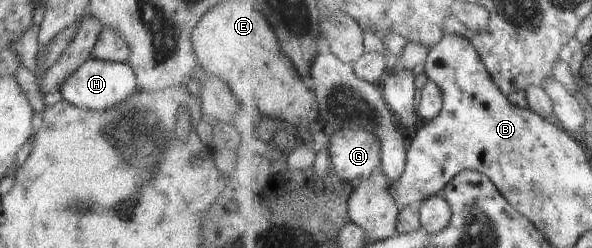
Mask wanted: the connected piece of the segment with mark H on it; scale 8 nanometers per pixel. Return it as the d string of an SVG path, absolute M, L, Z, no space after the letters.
M89 58L59 85L61 98L80 109L106 109L123 102L139 90L138 82L129 63Z

